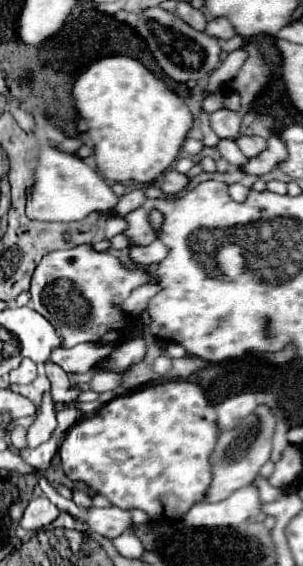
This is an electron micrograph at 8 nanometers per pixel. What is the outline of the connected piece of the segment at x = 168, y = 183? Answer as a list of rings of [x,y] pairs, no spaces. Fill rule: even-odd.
[[[170,169],[168,173],[164,173],[160,179],[158,179],[158,187],[166,193],[166,195],[176,195],[178,191],[186,189],[188,185],[188,177],[184,173],[178,173],[176,169]]]

